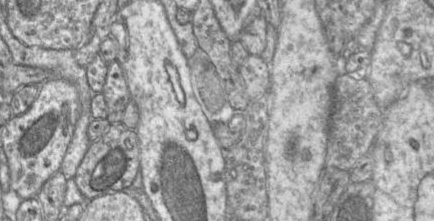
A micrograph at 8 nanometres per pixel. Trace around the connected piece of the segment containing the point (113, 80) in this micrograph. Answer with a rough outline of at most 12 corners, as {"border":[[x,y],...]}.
{"border":[[108,64],[102,90],[110,124],[131,95],[121,65]]}

